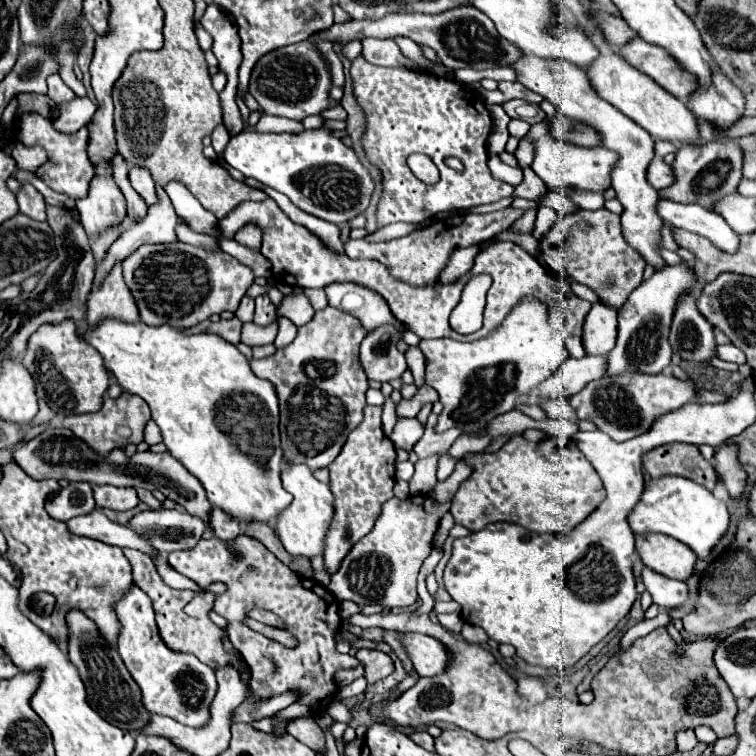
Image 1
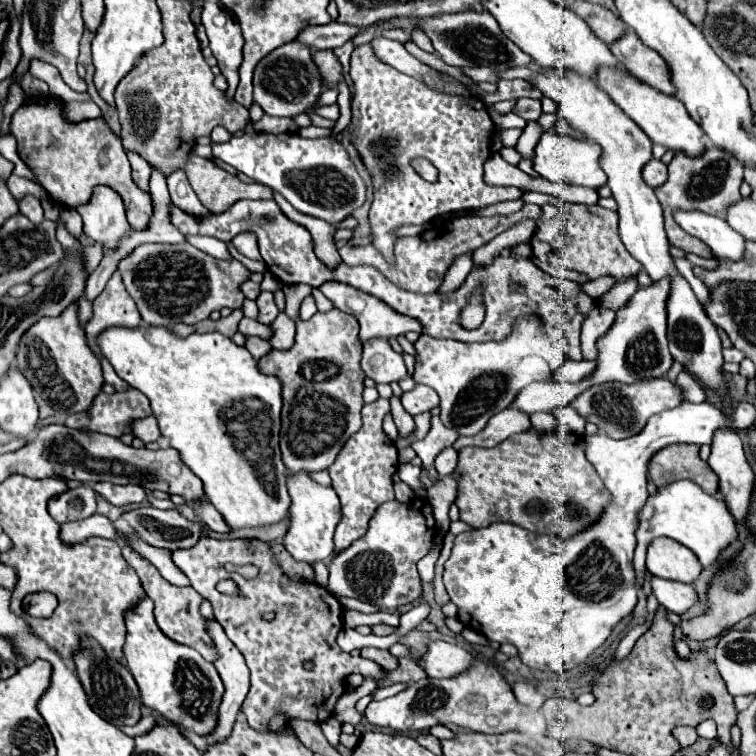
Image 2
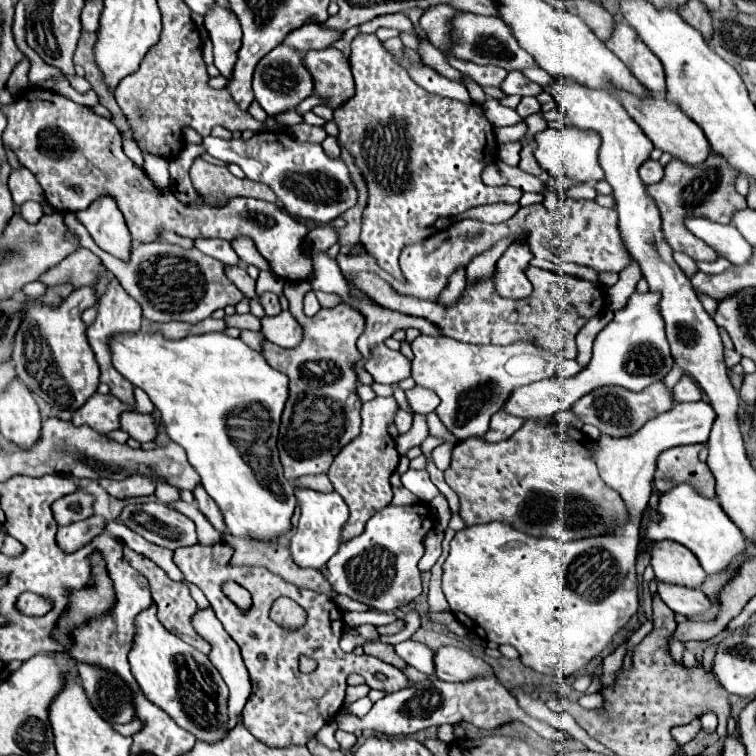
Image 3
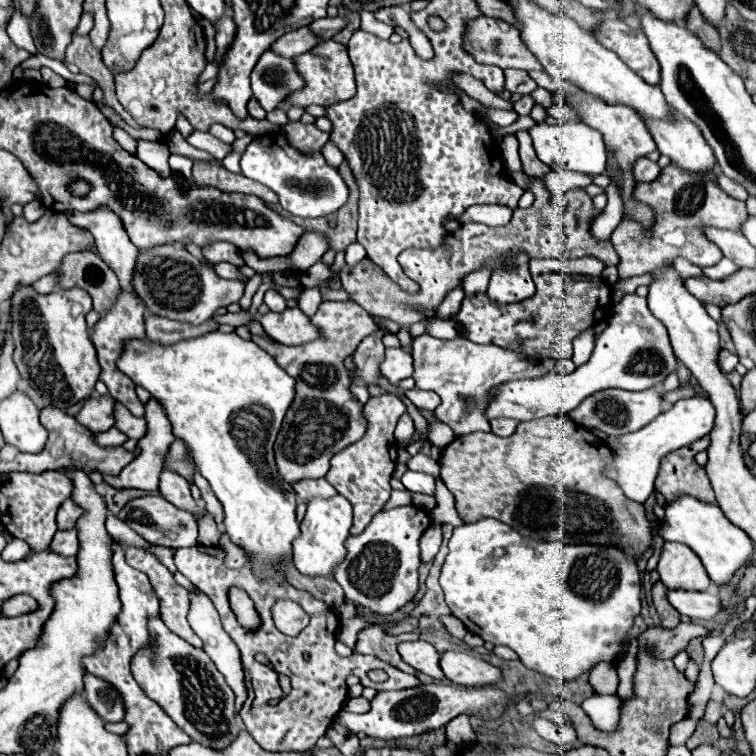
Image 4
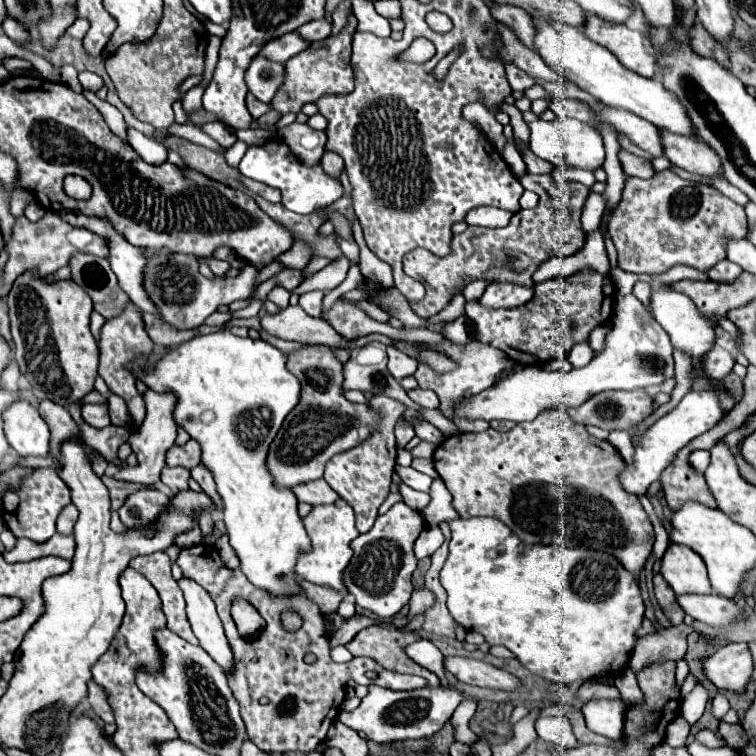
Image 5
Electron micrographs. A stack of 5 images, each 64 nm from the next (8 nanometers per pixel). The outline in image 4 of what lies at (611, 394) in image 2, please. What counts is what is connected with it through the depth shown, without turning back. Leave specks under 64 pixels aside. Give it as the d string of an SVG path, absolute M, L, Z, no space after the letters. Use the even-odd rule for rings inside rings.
M606 388L600 390L588 398L584 398L568 416L576 424L584 428L596 428L608 436L622 436L628 432L636 432L642 426L646 426L650 420L654 420L660 412L666 410L666 404L662 400L662 394L656 388L648 388L642 392L628 392L620 388Z

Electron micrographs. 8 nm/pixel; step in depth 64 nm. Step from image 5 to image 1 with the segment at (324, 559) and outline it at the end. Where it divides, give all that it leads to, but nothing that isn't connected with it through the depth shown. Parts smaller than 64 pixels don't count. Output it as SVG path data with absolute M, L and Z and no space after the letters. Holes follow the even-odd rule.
M284 462L282 484L294 496L294 500L276 518L274 530L280 536L280 542L294 556L312 558L316 554L322 554L324 532L328 530L328 520L332 520L332 492L330 492L330 488L326 484L318 482L306 464L292 464L292 462Z

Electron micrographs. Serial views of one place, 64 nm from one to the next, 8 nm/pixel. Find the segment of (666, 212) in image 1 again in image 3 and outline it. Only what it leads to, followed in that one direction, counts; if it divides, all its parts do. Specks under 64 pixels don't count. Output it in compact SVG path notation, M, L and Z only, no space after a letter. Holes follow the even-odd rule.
M696 216L684 220L684 226L694 236L704 240L718 256L730 260L732 264L746 264L752 254L752 246L730 224L718 224L708 218Z

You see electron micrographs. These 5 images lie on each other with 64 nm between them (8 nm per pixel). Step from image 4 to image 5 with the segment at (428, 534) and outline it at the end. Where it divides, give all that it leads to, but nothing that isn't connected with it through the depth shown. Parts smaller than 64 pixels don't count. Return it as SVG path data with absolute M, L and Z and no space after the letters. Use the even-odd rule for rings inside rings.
M438 526L424 528L416 540L416 558L420 560L432 556L444 540L445 537Z

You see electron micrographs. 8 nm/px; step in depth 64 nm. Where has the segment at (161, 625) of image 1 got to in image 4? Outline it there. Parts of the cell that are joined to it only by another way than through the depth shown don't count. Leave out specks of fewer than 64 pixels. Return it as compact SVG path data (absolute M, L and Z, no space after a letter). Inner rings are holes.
M124 548L126 562L144 572L150 578L150 584L160 600L160 618L180 638L184 638L188 644L202 648L202 640L190 630L188 626L188 610L190 610L190 594L186 588L182 588L174 576L168 572L164 564L160 564L152 554L138 550L138 548Z

